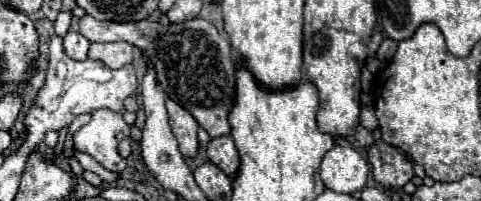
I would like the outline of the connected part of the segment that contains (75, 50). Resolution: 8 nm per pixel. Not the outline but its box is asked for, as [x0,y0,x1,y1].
[64,31,90,61]

